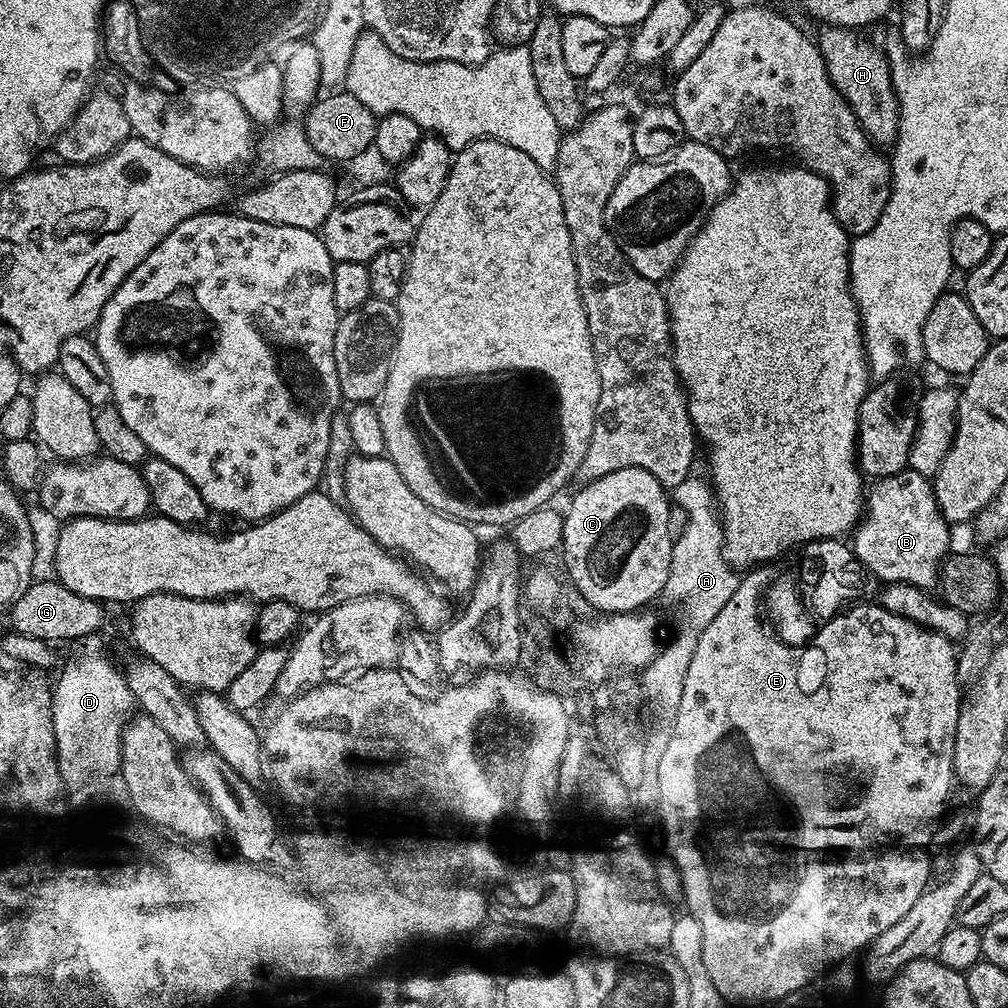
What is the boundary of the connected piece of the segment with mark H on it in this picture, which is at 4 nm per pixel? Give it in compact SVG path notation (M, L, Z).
M831 26L820 29L818 43L830 82L842 94L873 145L895 145L900 132L900 107L892 85L893 65L870 41L863 40L859 31Z

